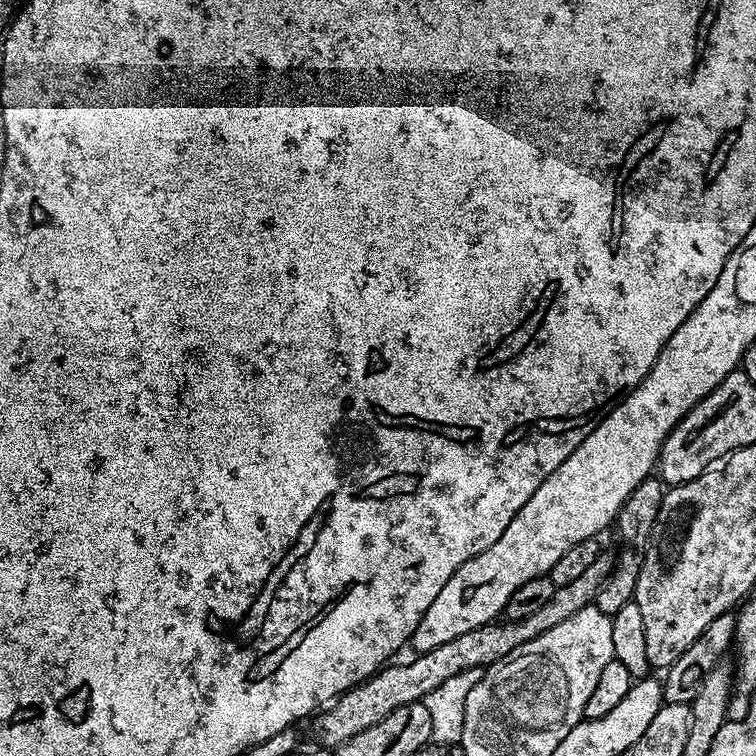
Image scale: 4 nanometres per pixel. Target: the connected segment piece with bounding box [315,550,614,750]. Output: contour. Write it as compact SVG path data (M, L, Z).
M608 550L601 551L599 558L575 582L556 588L550 602L545 602L536 613L517 620L504 618L499 622L483 624L474 630L466 630L466 634L450 642L442 642L442 646L434 650L413 655L413 660L408 660L405 664L389 663L363 684L355 684L349 692L337 696L331 706L325 707L315 717L317 742L332 750L339 749L340 744L346 742L346 738L354 738L354 734L366 730L366 726L382 722L382 718L386 718L390 710L398 710L398 706L421 703L424 697L430 694L430 690L446 682L446 678L452 678L454 674L471 668L485 669L489 664L506 658L506 654L518 650L518 646L538 638L538 634L546 634L546 630L558 626L558 622L566 622L570 614L576 614L578 610L593 603L613 567L613 553L608 553Z

